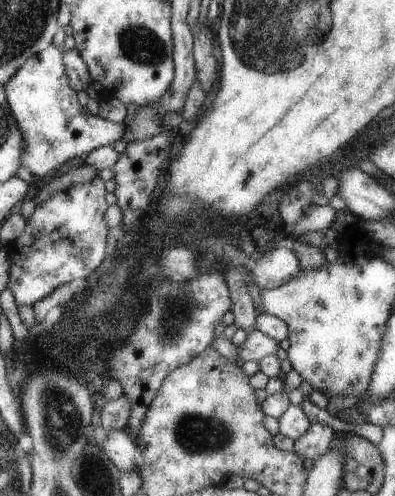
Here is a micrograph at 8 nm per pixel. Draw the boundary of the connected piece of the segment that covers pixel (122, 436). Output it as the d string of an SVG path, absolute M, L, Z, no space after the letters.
M122 430L108 431L106 438L97 449L117 466L120 473L134 471L142 465L140 450L130 436Z

